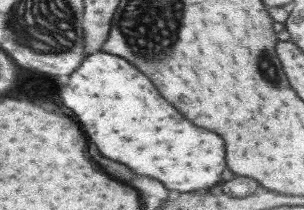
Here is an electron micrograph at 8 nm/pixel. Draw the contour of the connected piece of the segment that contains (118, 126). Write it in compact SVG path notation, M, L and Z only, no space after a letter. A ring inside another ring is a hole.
M102 50L87 55L62 88L62 102L74 112L102 156L126 164L136 174L154 176L170 190L192 192L212 188L226 170L222 138L190 124L124 58Z

